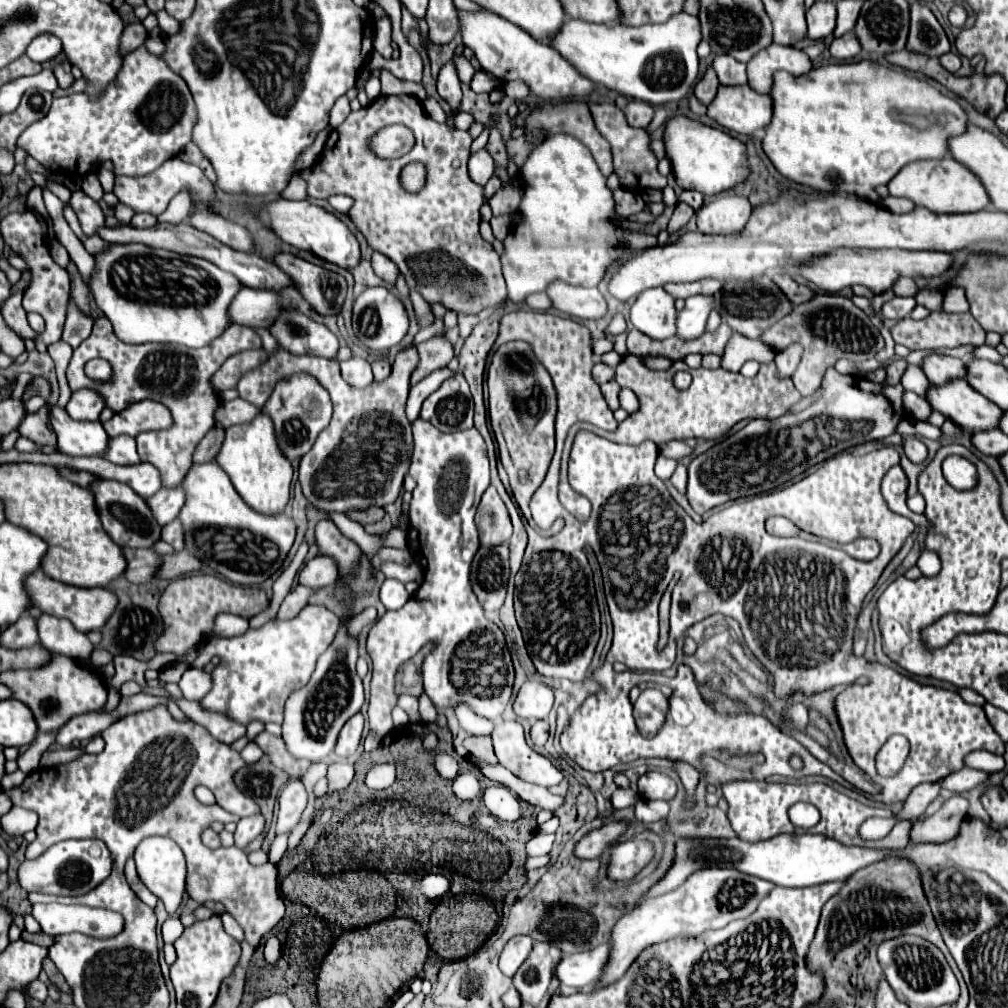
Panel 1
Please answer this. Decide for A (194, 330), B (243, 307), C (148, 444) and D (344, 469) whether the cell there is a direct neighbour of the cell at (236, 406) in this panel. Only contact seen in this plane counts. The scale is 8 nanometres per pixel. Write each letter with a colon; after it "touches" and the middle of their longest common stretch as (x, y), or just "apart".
A: apart
B: apart
C: touches (215, 412)
D: touches (250, 402)

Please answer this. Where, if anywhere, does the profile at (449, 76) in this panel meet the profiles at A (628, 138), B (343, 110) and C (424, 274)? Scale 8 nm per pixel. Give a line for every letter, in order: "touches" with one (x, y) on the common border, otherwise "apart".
A: apart
B: apart
C: touches (449, 126)

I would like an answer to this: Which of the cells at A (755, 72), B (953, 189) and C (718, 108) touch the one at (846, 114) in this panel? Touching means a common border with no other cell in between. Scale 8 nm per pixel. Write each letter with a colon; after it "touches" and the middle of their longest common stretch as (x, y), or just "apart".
A: touches (789, 73)
B: touches (913, 162)
C: touches (772, 111)

